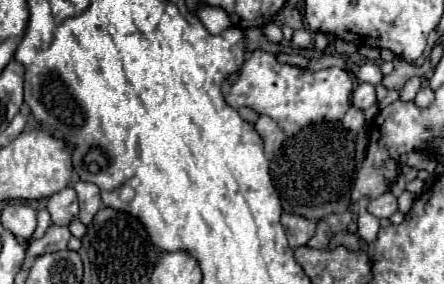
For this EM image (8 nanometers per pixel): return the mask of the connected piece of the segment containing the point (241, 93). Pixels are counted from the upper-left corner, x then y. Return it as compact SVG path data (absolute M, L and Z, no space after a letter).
M252 51L250 57L242 63L242 73L236 73L236 81L230 83L228 79L222 83L222 93L224 99L230 107L250 107L254 109L258 115L268 115L270 119L274 119L278 123L278 127L292 137L294 133L298 133L300 129L304 129L310 123L320 123L320 121L340 121L344 117L344 113L350 107L350 95L352 95L352 79L350 75L340 69L340 67L328 67L322 71L310 71L310 69L302 69L302 67L294 67L294 65L282 65L278 63L274 53L266 53L266 51Z

